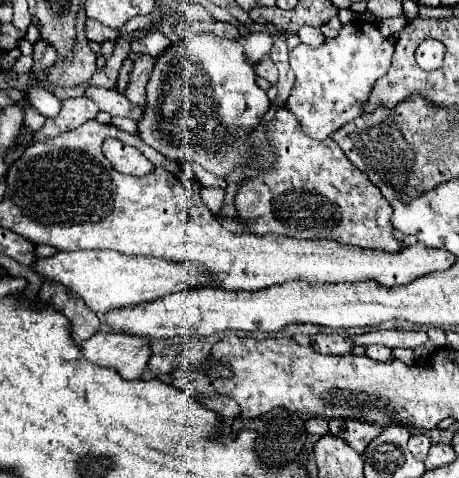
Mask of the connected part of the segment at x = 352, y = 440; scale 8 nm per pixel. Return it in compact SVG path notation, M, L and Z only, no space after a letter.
M332 419L330 421L330 433L344 439L352 449L356 449L360 455L368 447L368 443L378 437L384 431L382 425L378 423L364 423L356 419Z

